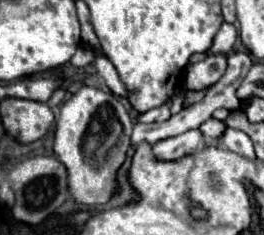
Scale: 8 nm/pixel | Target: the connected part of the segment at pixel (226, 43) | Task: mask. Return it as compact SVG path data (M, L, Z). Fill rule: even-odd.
M223 22L221 30L219 30L219 32L215 34L215 38L213 38L211 48L209 48L207 52L201 52L201 54L191 56L191 62L199 62L199 60L203 60L203 58L207 58L207 56L213 56L213 54L229 54L229 52L233 50L235 40L237 40L237 30L235 30L235 26Z

